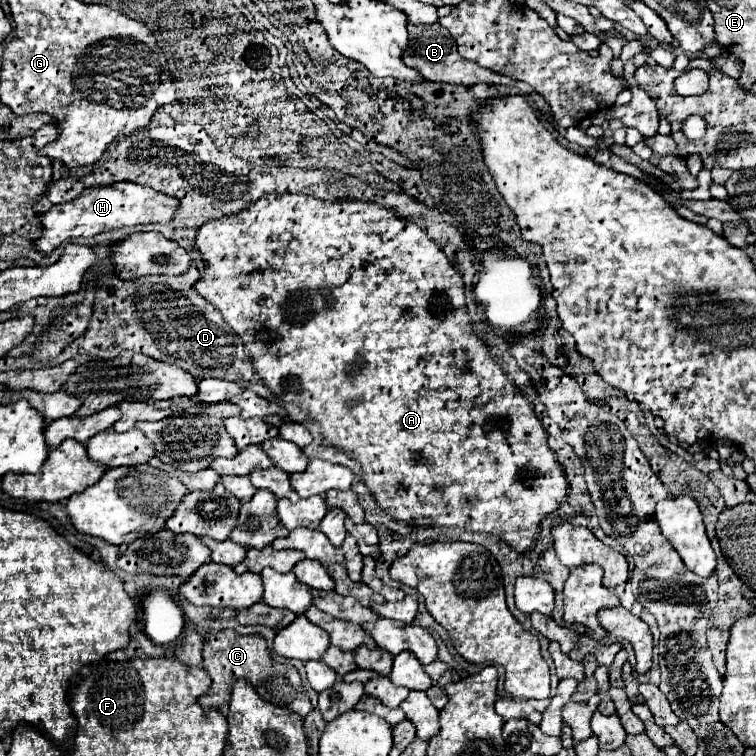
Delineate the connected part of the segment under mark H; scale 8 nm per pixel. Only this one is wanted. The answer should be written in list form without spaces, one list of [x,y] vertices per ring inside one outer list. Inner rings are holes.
[[[118,182],[112,186],[92,186],[84,190],[76,200],[56,204],[48,212],[40,214],[42,236],[34,244],[38,252],[50,254],[68,238],[80,238],[80,236],[90,238],[114,228],[126,228],[126,226],[148,224],[148,222],[170,224],[178,208],[180,208],[180,200],[176,200],[174,196],[164,196],[162,192],[156,192],[148,186],[140,186],[132,182]]]

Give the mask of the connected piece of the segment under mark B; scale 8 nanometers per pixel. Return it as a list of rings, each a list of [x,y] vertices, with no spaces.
[[[410,24],[408,32],[410,32],[410,42],[408,42],[408,50],[404,52],[404,62],[410,68],[416,68],[426,80],[460,84],[460,86],[478,84],[476,66],[458,54],[456,42],[452,40],[452,36],[448,34],[446,28],[442,28],[440,24],[432,24],[432,26],[412,26]]]

